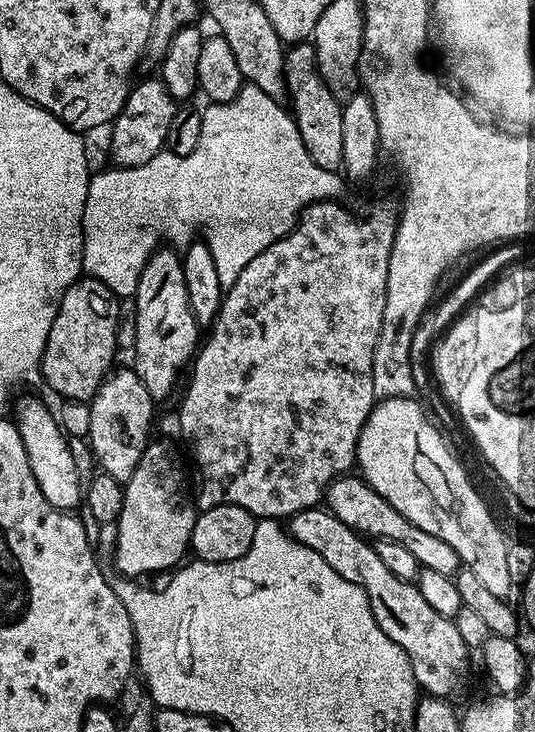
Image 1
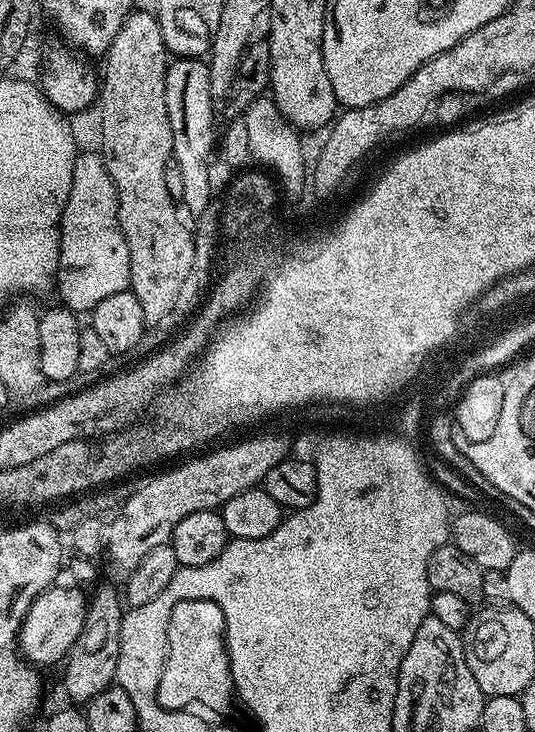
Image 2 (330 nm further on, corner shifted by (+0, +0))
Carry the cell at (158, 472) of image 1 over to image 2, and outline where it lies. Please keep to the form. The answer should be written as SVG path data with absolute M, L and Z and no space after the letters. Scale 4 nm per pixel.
M53 586L48 589L33 604L20 623L18 651L27 663L33 666L40 664L56 664L67 657L68 651L78 642L78 634L82 634L82 626L88 613L87 595L83 596L76 588L60 588Z

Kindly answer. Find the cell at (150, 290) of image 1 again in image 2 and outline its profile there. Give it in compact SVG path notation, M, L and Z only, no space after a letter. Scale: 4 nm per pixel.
M132 11L126 18L126 22L122 22L122 30L118 30L118 34L114 34L114 42L110 42L108 51L102 60L104 72L102 68L102 79L98 84L98 109L100 108L100 145L98 145L98 148L106 162L106 170L114 182L114 190L118 198L118 222L122 234L126 238L126 250L130 250L130 274L132 275L130 290L138 298L138 302L142 306L142 314L147 313L148 316L156 319L157 316L164 315L165 309L172 304L177 288L181 281L185 279L185 275L189 273L190 262L193 261L195 254L195 242L189 225L187 228L180 221L180 216L176 213L177 201L170 194L170 190L166 190L165 183L166 166L168 162L173 160L172 147L174 146L174 134L170 134L170 114L166 114L166 74L170 63L170 53L166 42L162 42L162 30L158 26L155 15L151 11L140 11Z

